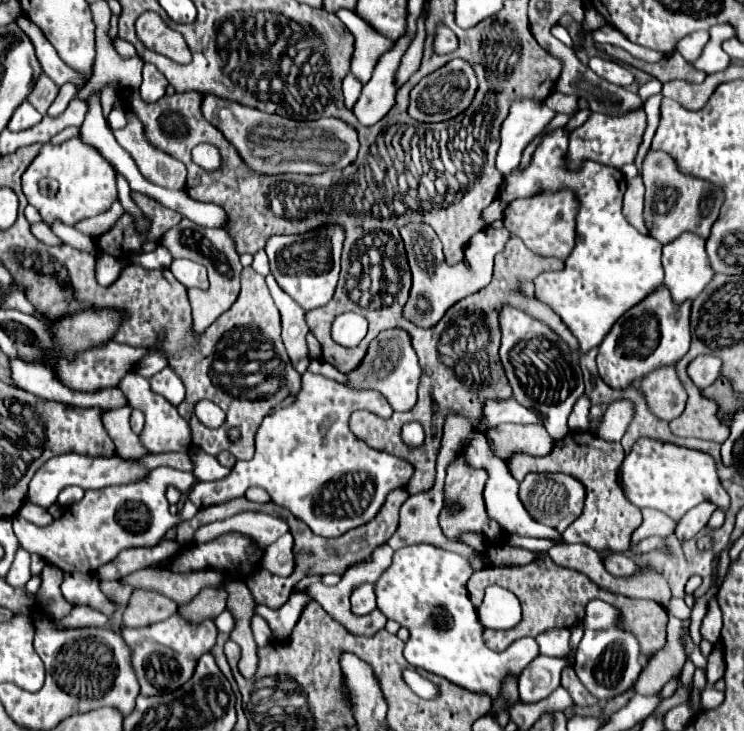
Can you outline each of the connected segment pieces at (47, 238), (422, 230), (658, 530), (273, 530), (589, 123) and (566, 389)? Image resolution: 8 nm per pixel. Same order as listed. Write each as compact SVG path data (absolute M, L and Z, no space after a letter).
M31 223L31 233L43 243L43 245L63 245L61 239L53 235L53 231L45 223Z
M407 223L399 231L401 231L403 243L405 243L405 251L407 251L411 273L413 273L413 289L411 289L409 301L403 311L405 311L407 319L411 319L413 323L417 323L421 327L433 327L453 303L457 303L461 297L465 297L473 291L479 291L481 287L485 287L491 281L493 259L499 251L503 251L503 247L507 245L507 241L511 237L511 233L505 227L495 229L489 225L471 237L467 253L465 253L465 261L449 265L443 257L439 237L431 225Z
M650 508L641 510L643 521L641 527L633 533L633 545L641 539L647 539L651 535L669 535L675 531L677 523L671 517L665 517L665 513Z
M245 511L245 513L233 515L229 519L215 521L215 523L199 527L193 541L199 541L199 543L201 541L211 541L213 537L225 535L229 531L247 533L251 539L255 539L255 543L261 549L265 549L267 545L277 541L281 535L285 535L289 531L289 525L281 517L275 517L275 515L269 515L269 513Z
M643 109L629 113L629 117L605 117L605 115L591 113L587 117L587 121L569 135L571 143L569 143L569 151L567 151L568 169L576 171L581 167L583 161L597 161L599 165L607 165L607 167L615 167L615 169L621 169L623 165L633 163L637 157L639 145L643 141L645 125L647 125L647 119L645 119Z
M503 307L501 311L501 361L507 379L513 387L513 397L521 405L535 405L537 413L543 417L543 425L553 439L565 437L569 431L567 417L575 401L583 395L583 375L579 359L569 349L569 345L543 321L515 309Z

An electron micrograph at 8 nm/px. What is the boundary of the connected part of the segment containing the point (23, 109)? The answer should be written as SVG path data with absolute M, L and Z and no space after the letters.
M25 101L25 103L13 113L7 129L9 129L9 131L25 131L25 129L37 125L41 119L43 119L43 117L31 107L31 103Z

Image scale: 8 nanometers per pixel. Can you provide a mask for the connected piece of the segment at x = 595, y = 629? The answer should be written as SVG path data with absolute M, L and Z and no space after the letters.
M595 599L587 605L587 613L583 619L585 633L578 644L575 654L575 673L585 683L585 687L595 695L599 701L609 701L615 695L625 693L639 677L643 663L641 663L641 647L633 633L623 627L621 611L601 599Z

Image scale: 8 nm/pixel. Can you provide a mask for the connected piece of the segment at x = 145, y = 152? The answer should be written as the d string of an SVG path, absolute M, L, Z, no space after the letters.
M127 115L127 127L115 131L117 143L131 153L139 171L155 185L168 189L182 190L186 187L186 167L181 161L153 147L145 135L143 125L135 115Z

